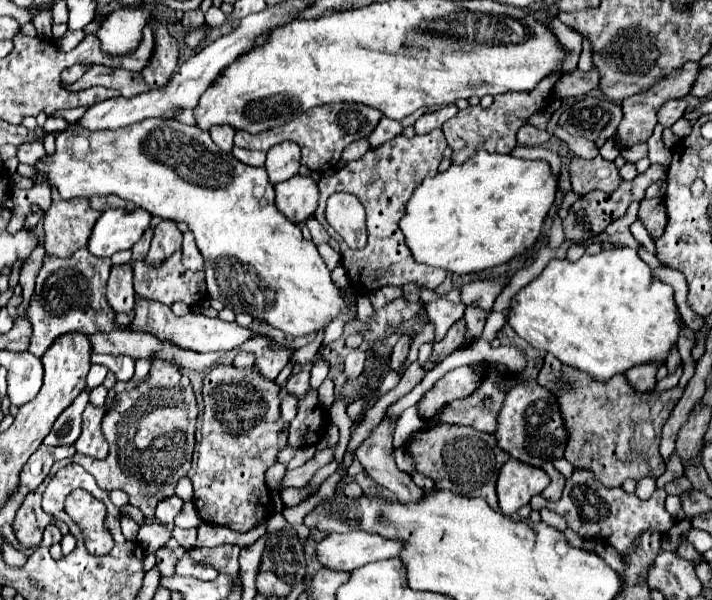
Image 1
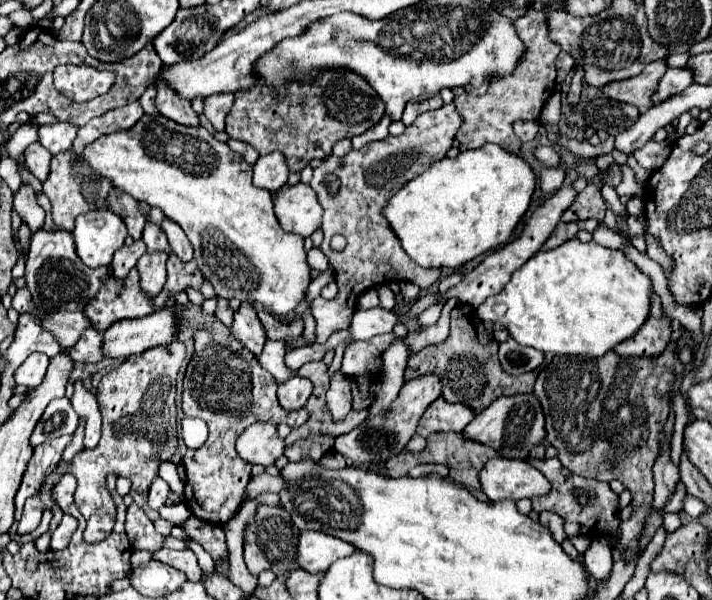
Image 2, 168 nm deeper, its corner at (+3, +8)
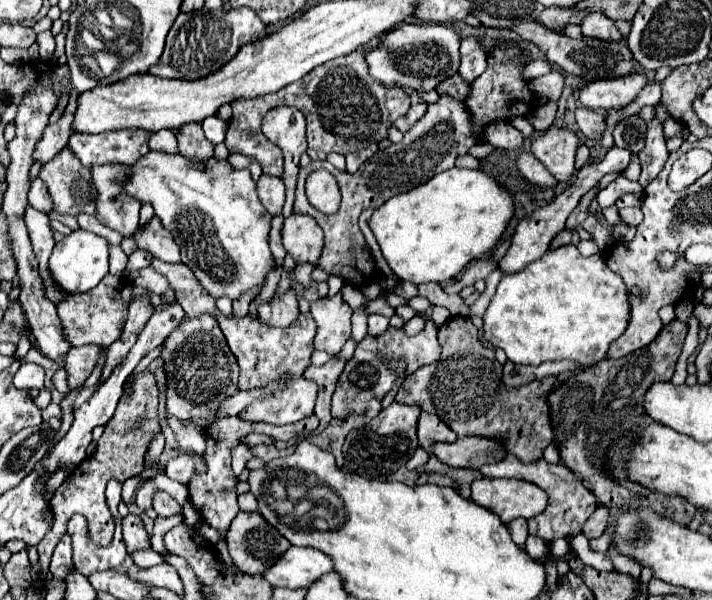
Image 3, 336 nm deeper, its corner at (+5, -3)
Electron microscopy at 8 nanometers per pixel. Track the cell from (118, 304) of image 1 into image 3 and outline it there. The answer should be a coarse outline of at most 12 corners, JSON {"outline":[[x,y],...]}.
{"outline":[[135,250],[129,256],[127,272],[151,264],[151,254]]}

